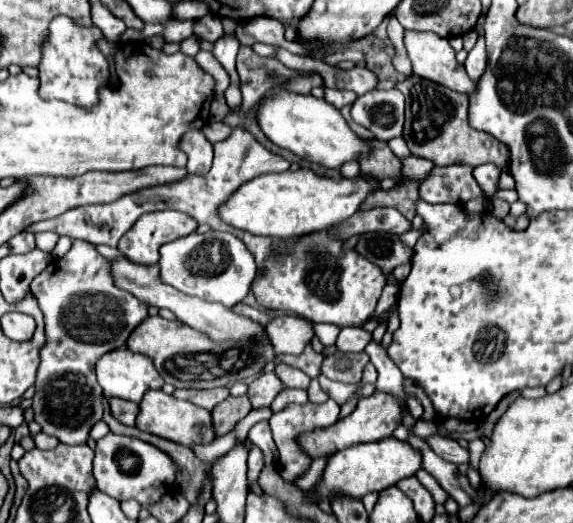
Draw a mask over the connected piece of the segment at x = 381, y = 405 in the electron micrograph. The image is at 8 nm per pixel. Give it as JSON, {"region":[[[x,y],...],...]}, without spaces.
{"region":[[[374,393],[368,399],[360,399],[356,409],[340,419],[338,423],[324,427],[324,429],[312,429],[304,435],[298,435],[298,447],[302,447],[302,451],[310,457],[310,459],[318,459],[318,457],[326,457],[332,455],[336,451],[342,451],[346,447],[358,445],[358,443],[368,443],[368,441],[380,441],[384,437],[390,437],[392,431],[396,429],[396,425],[400,425],[400,405],[392,395],[384,395],[384,393]]]}

